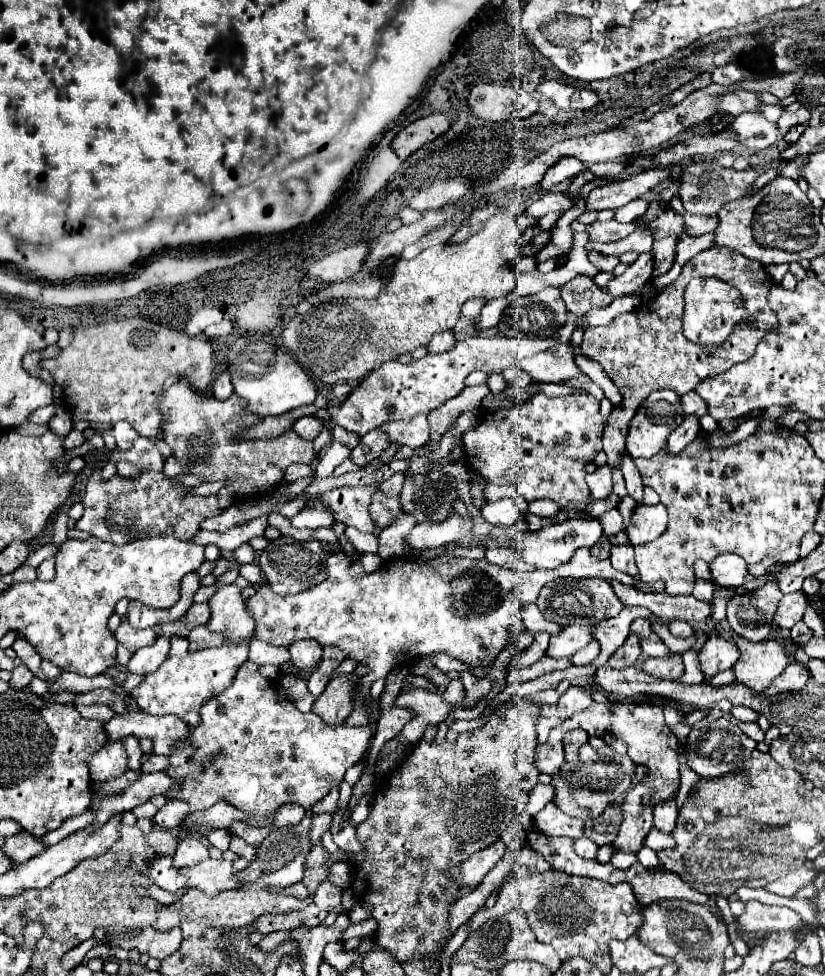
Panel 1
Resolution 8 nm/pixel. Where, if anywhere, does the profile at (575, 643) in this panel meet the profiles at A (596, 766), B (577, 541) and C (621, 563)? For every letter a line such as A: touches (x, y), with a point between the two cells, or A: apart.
A: apart
B: apart
C: apart

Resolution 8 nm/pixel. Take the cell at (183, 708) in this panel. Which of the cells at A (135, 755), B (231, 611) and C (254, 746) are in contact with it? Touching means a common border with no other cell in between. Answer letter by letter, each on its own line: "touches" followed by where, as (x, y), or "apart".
A: apart
B: touches (236, 641)
C: touches (216, 695)

